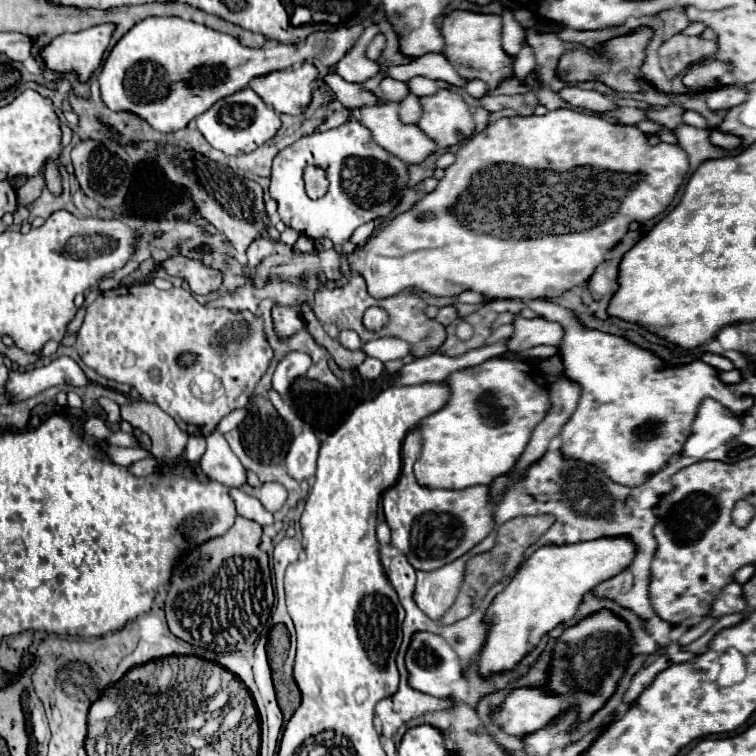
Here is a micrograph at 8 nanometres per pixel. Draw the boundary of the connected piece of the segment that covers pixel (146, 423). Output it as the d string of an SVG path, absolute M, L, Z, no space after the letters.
M138 400L134 404L122 406L122 420L128 420L134 428L146 432L152 440L150 452L154 452L158 458L176 458L186 446L188 434L182 432L176 422L162 412L156 404Z

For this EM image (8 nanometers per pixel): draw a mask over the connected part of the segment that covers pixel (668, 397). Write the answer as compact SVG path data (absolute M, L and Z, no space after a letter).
M540 298L524 304L564 326L566 334L560 342L564 376L582 388L580 402L560 432L560 452L564 452L564 458L584 460L600 468L616 484L640 486L682 452L692 434L690 426L706 398L716 400L738 416L752 408L752 396L738 394L732 384L720 378L722 372L718 368L700 358L668 368L654 352L640 348L628 338L584 326L568 308Z

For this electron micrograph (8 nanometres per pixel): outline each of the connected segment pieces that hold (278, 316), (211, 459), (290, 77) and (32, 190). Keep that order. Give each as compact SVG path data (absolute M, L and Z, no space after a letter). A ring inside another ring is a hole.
M274 306L272 308L272 318L274 318L276 332L280 336L290 336L290 334L298 332L300 328L304 328L304 320L302 320L300 312L298 310L290 310L286 306Z
M218 430L208 434L208 450L204 452L204 456L196 466L198 472L202 472L208 480L216 480L226 486L238 488L242 482L246 482L244 466L232 454L228 442Z
M304 62L298 68L276 70L264 76L256 76L250 88L278 114L302 114L308 106L314 90L314 78L318 68L312 62Z
M42 176L28 178L26 184L18 190L18 206L30 206L40 196L42 190L44 190L44 178Z

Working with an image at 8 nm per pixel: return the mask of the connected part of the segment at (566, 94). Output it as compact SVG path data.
M566 86L564 90L560 90L560 96L576 108L584 108L584 110L592 110L598 114L616 110L618 104L614 100L610 100L608 96L602 96L600 92L590 92L590 90L582 90L578 86Z

